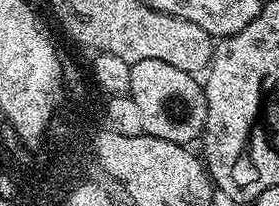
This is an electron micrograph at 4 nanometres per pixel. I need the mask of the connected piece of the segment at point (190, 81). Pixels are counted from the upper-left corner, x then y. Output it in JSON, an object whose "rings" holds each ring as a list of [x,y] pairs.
{"rings":[[[139,60],[132,63],[130,74],[128,95],[135,100],[135,105],[139,108],[146,134],[155,136],[159,140],[171,140],[180,146],[193,144],[196,138],[198,141],[204,135],[207,120],[205,87],[194,75],[183,72],[183,68],[174,68],[172,64],[166,64],[163,60]]]}

